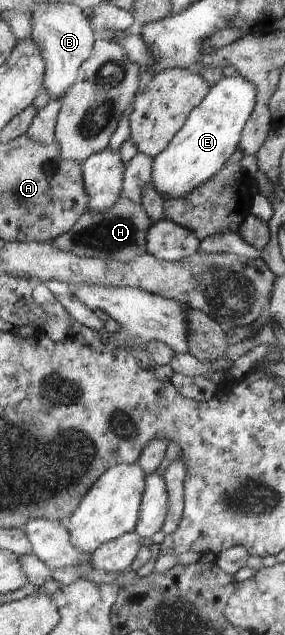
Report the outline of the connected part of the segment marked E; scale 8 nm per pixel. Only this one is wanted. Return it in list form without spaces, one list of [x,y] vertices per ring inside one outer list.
[[[240,74],[233,78],[224,77],[220,82],[210,86],[206,98],[188,115],[187,122],[171,140],[170,146],[153,158],[150,182],[161,198],[164,196],[182,199],[204,181],[210,180],[227,163],[239,148],[244,125],[254,110],[256,95],[257,88]]]

